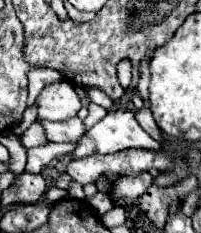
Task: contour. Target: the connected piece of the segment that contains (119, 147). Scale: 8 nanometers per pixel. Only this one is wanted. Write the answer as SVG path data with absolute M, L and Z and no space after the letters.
M110 109L108 115L98 121L70 153L70 161L96 155L96 153L118 153L124 149L162 149L136 121L130 109Z

